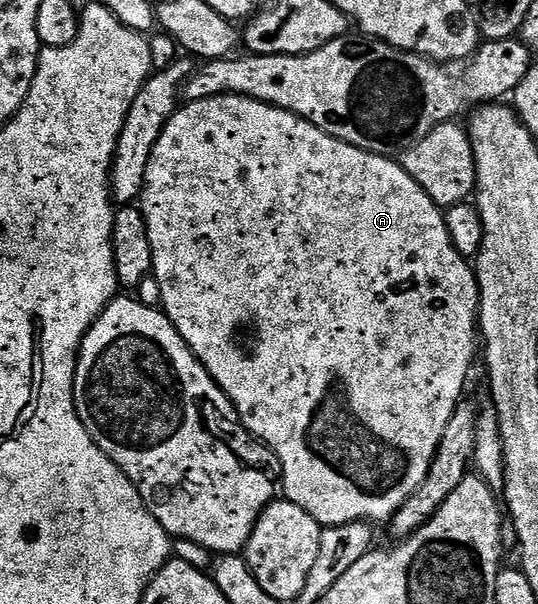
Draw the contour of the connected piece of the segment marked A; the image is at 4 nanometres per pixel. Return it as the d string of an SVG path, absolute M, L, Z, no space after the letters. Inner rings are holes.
M219 95L219 96L218 96L218 97L212 97L212 98L211 98L211 99L199 99L199 100L198 100L198 101L191 101L191 102L188 102L188 103L185 103L185 104L182 104L182 105L181 105L181 106L180 106L180 108L178 108L178 110L177 110L177 112L176 112L176 113L174 113L174 114L173 114L173 118L172 118L172 119L171 119L171 120L170 120L170 121L169 121L169 122L168 122L168 123L167 123L167 127L163 127L163 135L159 135L159 143L155 143L155 151L151 151L151 159L150 159L150 160L149 160L149 162L148 162L148 163L147 163L147 171L146 171L146 172L145 172L145 185L144 185L144 187L143 187L143 188L142 188L142 189L141 189L141 196L140 196L140 198L139 198L139 208L140 208L140 210L141 210L141 213L142 213L142 214L143 214L143 216L145 216L145 219L146 219L146 227L147 227L147 236L148 236L148 238L149 238L149 240L150 240L150 245L151 245L151 255L152 255L152 256L153 256L153 269L152 269L152 276L153 276L153 277L154 277L154 278L156 278L156 277L157 277L157 289L158 289L158 291L159 291L159 292L161 292L161 302L159 302L159 305L160 305L160 308L161 308L161 309L162 309L162 310L163 310L163 312L165 312L165 313L166 313L166 314L167 314L167 315L168 315L168 317L169 317L169 318L170 318L170 319L171 319L171 323L172 323L172 324L173 324L173 325L174 325L174 326L175 326L175 328L177 328L177 330L178 330L178 331L179 331L179 335L180 335L180 336L181 336L181 337L182 337L182 339L183 339L183 340L185 340L185 342L187 342L187 343L188 343L188 344L189 344L189 346L190 346L190 347L191 347L191 351L192 351L192 352L193 352L193 354L194 354L194 355L196 355L196 357L197 357L197 358L198 358L198 359L200 359L200 361L201 361L201 362L202 362L202 363L203 363L203 367L204 367L204 368L205 368L205 369L206 369L206 370L207 370L207 372L209 372L209 374L211 374L211 376L213 376L213 378L214 378L214 379L215 379L215 383L216 383L216 384L217 384L217 386L219 386L219 387L220 387L220 388L221 388L221 389L222 389L222 391L223 391L223 392L225 392L225 393L226 393L226 394L227 394L227 395L228 395L228 396L229 396L229 398L230 398L230 399L231 399L231 403L232 403L232 404L233 404L233 405L234 405L234 407L236 407L236 408L237 408L237 416L238 416L238 418L239 418L239 420L240 420L240 422L241 422L241 424L242 424L242 425L244 425L244 426L245 426L245 429L246 429L246 430L247 430L247 431L248 431L248 433L249 433L249 435L250 435L250 438L253 438L253 439L256 439L256 437L258 437L258 439L259 439L259 440L261 440L261 441L262 441L262 443L263 443L263 444L265 444L265 445L266 445L266 447L267 447L267 448L269 448L269 449L270 449L270 451L271 451L271 452L273 452L273 453L274 453L274 455L275 455L275 456L277 456L277 457L278 457L278 459L279 459L279 460L281 460L281 473L282 473L282 475L283 475L283 476L285 476L285 493L284 493L284 496L285 496L285 497L286 497L286 498L287 498L287 500L289 500L289 501L290 501L290 502L291 502L291 503L295 503L295 504L296 504L296 505L298 505L298 506L299 506L299 507L303 507L303 511L307 511L307 515L311 515L311 516L312 516L312 517L313 517L313 518L314 518L314 519L316 519L316 521L318 521L318 522L319 522L319 524L320 524L320 525L321 525L321 526L323 526L323 527L328 527L328 526L331 526L331 525L347 525L347 524L349 524L349 523L351 523L351 522L352 522L352 521L363 521L363 522L366 522L366 523L378 523L378 522L377 522L377 521L382 521L382 523L385 523L385 522L388 522L388 521L389 521L389 520L390 520L390 519L391 519L391 518L392 518L392 517L393 517L393 516L394 516L394 515L396 515L396 513L397 513L397 512L398 512L398 511L399 511L399 507L403 507L403 503L407 503L407 499L411 499L411 495L412 495L412 494L413 494L413 493L416 493L416 492L417 492L417 490L418 490L418 489L420 489L420 488L421 488L421 485L422 485L422 483L423 483L423 482L425 482L425 480L426 480L426 479L427 479L427 475L428 475L428 474L429 474L429 472L430 472L430 471L431 471L431 465L432 465L432 463L433 463L433 460L434 460L434 459L435 459L435 457L436 457L436 455L437 455L437 452L438 452L438 451L439 451L439 443L440 443L440 442L441 442L441 440L442 440L442 439L443 439L443 435L444 435L444 434L445 434L445 432L446 432L446 431L447 431L447 423L451 423L451 415L455 415L455 411L456 411L456 410L457 410L457 407L458 407L458 405L460 405L460 404L462 404L462 401L463 401L463 398L464 398L464 397L461 397L461 396L463 396L463 395L464 395L464 393L465 393L465 384L467 384L467 383L468 383L468 381L469 381L469 368L471 368L471 367L472 367L472 365L473 365L473 360L475 360L475 359L476 359L476 357L477 357L477 360L478 360L478 357L479 357L479 314L480 314L480 311L481 311L481 292L480 292L480 291L479 291L479 287L478 287L478 286L477 286L477 275L476 275L476 272L475 272L475 269L474 269L474 266L473 266L473 265L472 265L472 264L470 264L470 262L469 262L469 261L468 261L468 260L467 260L467 259L466 259L466 257L464 257L464 256L463 256L463 255L459 255L459 251L457 251L457 250L456 250L456 249L455 249L455 243L451 243L451 235L450 235L450 234L449 234L449 232L448 232L448 231L447 231L447 225L446 225L446 223L445 223L445 215L444 215L444 212L443 212L443 210L442 210L442 208L441 208L441 206L439 206L439 205L436 205L436 203L435 203L435 202L433 202L433 200L432 200L432 199L431 199L431 195L427 195L427 191L423 191L423 187L419 187L419 183L415 183L415 179L411 179L411 175L407 175L407 171L406 171L406 170L405 170L405 169L404 169L404 168L403 168L403 167L402 167L402 166L401 166L401 164L399 164L399 163L398 163L398 162L397 162L397 161L396 161L396 160L393 160L393 159L390 159L390 158L388 158L388 157L380 157L380 156L379 156L379 155L375 155L375 154L374 154L374 153L368 153L368 152L367 152L367 151L363 151L363 150L362 150L362 149L360 149L360 148L359 148L359 147L351 147L351 146L350 146L350 145L348 145L348 144L347 144L347 143L343 143L343 142L342 142L342 141L340 141L340 140L339 140L339 139L335 139L335 138L334 138L334 137L332 137L332 136L331 136L331 135L327 135L327 134L326 134L326 133L324 133L324 132L323 132L323 131L319 131L319 127L315 127L315 126L314 126L314 125L313 125L313 124L311 124L311 122L309 122L309 121L305 121L305 120L304 120L304 119L302 119L302 117L297 117L297 116L295 116L295 114L294 114L294 113L292 113L292 112L291 112L291 111L287 111L287 110L286 110L286 109L280 109L280 108L279 108L279 107L275 107L275 106L274 106L274 105L268 105L268 104L267 104L267 103L263 103L263 102L262 102L262 101L256 101L256 100L255 100L255 99L251 99L251 98L250 98L250 97L240 97L240 96L239 96L239 95Z

